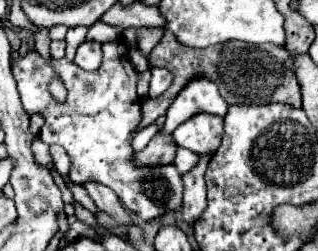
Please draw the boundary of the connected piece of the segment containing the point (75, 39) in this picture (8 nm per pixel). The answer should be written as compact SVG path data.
M77 26L77 28L69 28L67 32L67 60L71 60L74 63L75 52L79 47L79 44L85 40L85 34L87 34L87 26Z

